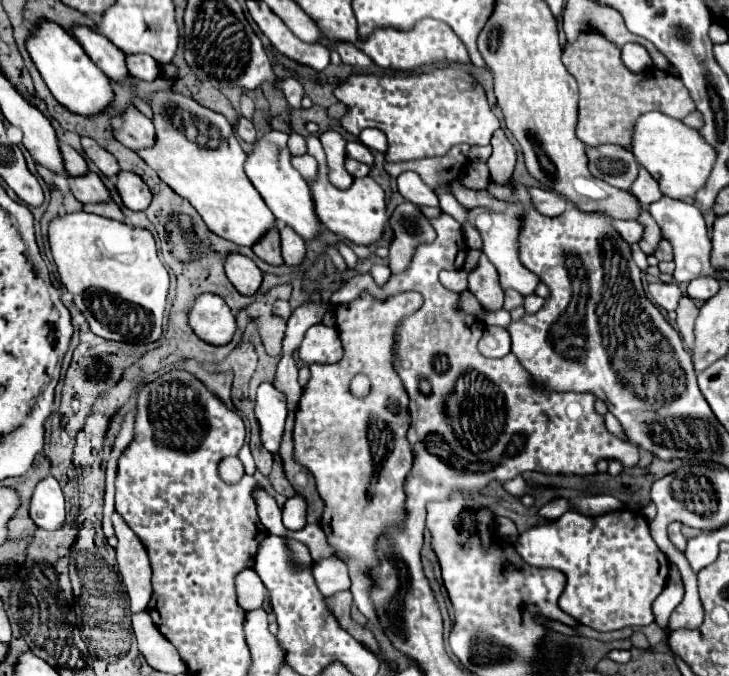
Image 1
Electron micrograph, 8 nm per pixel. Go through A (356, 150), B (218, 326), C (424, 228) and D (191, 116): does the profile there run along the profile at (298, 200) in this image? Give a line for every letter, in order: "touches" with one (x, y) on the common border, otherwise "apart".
A: apart
B: apart
C: apart
D: touches (258, 191)

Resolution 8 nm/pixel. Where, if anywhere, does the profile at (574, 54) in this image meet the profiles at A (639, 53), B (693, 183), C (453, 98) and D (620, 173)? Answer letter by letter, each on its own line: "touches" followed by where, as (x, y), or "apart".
A: touches (628, 68)
B: touches (645, 113)
C: apart
D: touches (609, 145)

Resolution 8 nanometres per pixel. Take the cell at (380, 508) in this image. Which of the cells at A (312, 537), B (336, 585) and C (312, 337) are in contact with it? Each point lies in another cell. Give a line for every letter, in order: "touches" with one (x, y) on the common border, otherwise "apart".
A: touches (327, 539)
B: touches (347, 570)
C: touches (342, 352)

